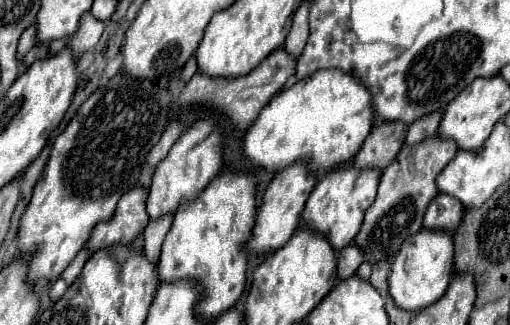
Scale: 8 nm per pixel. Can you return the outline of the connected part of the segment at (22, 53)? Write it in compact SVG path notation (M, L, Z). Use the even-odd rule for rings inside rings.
M29 27L24 30L22 33L18 47L17 47L17 59L18 65L20 65L20 69L26 69L26 65L24 65L24 57L26 57L26 53L32 49L35 44L35 36L36 36L36 27Z

